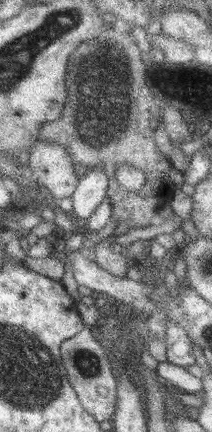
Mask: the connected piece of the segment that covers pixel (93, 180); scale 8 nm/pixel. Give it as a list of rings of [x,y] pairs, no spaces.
[[[100,167],[80,178],[71,196],[73,213],[79,221],[84,222],[101,205],[106,198],[108,185],[109,176]]]

